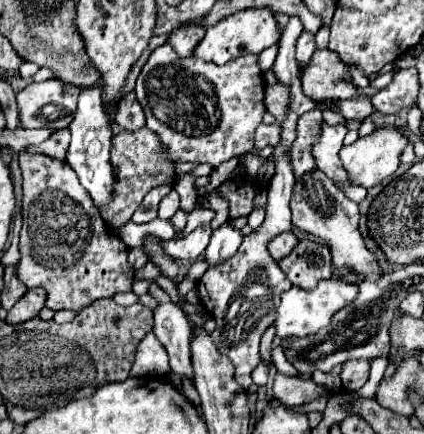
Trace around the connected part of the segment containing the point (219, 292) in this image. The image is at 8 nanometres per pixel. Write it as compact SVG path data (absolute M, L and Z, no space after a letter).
M291 17L289 25L283 29L281 41L279 41L279 55L275 59L275 75L279 79L279 83L287 83L291 85L293 91L293 103L291 103L291 111L287 115L287 119L283 121L283 133L281 133L281 145L275 147L275 175L271 179L269 185L269 199L267 199L267 213L265 213L265 221L261 223L261 227L257 227L251 235L247 235L241 243L241 247L237 249L237 253L227 259L225 263L211 267L205 271L205 275L199 279L197 289L199 289L199 297L203 307L213 313L217 327L211 333L217 349L227 355L233 365L235 365L235 381L247 391L251 381L251 373L253 369L261 363L261 355L259 355L259 341L261 335L265 333L265 329L269 325L273 325L275 321L275 311L279 305L279 297L283 291L291 289L291 281L283 275L283 271L279 269L277 261L271 259L269 251L267 251L267 243L275 237L281 235L283 231L291 231L293 223L291 223L291 209L289 209L289 201L293 195L293 185L295 185L295 177L287 159L287 149L295 139L295 123L297 117L309 109L315 107L315 101L307 99L301 91L301 83L299 83L299 69L297 69L297 61L295 61L295 43L299 39L299 35L303 33L303 23L299 23L299 17Z

